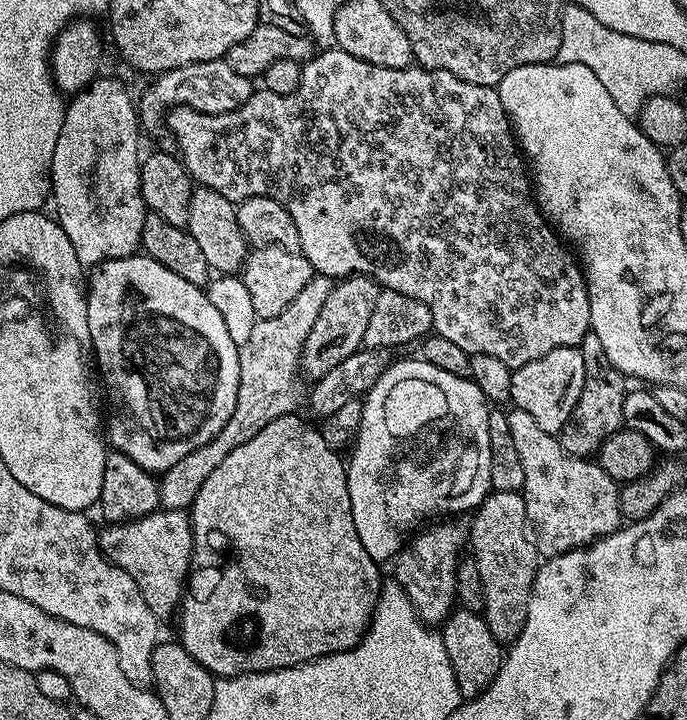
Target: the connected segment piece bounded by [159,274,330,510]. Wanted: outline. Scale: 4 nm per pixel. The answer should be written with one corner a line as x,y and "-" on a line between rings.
313,275
312,280
306,282
306,286
302,286
302,290
295,295
290,306
286,306
286,310
282,310
282,314
274,314
274,318
257,320
254,330
250,330
250,339
245,344
239,345
238,400
234,402
234,412
230,414
230,420
222,426
222,430
218,430
218,434
214,434
214,438
210,438
210,442
206,442
206,446
198,446
198,450
186,454
186,458
182,458
182,462
174,462
174,466
170,466
170,470
166,470
159,477
160,508
191,509
198,490
202,490
202,482
206,482
206,478
210,478
210,474
222,463
226,454
230,454
230,450
242,446
242,442
250,442
250,438
254,438
254,434
258,434
258,430
262,430
262,426
274,422
274,418
287,416
299,409
296,407
299,406
300,400
302,404
302,392
300,396
302,346
306,342
306,334
310,334
310,326
314,326
314,318
318,318
318,310
322,310
322,304
327,298
329,289
329,277

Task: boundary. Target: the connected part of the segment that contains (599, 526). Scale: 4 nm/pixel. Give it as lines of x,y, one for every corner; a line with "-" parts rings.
513,407
511,411
507,413
510,435
514,437
514,446
518,450
518,458
526,474
522,495
526,502
528,527
532,529
536,550
541,557
561,556
563,552
585,547
617,531
622,524
620,488
617,481
612,480
610,474
606,474
606,470
602,470
602,466
595,459
575,456
567,452
559,439
553,433
541,430
538,422
534,422
534,418
526,414
526,410

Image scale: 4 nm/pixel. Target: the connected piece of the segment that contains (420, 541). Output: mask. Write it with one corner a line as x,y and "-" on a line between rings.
452,522
433,523
436,525
433,528
425,527
423,529
425,532
421,536
413,535
401,547
394,560
395,583
400,584
402,590
406,590
414,610
429,626
443,625
444,621
452,615
454,605
457,603
456,566
461,555
460,547
463,544
465,547
466,544
466,532
463,527
460,529
458,525
448,523

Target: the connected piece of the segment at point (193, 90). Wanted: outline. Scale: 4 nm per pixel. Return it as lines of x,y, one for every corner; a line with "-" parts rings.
218,58
210,62
191,63
159,73
155,80
138,98
137,115
145,126
154,126
163,121
169,108
185,107
200,113
230,113
249,100
254,91
253,81
238,74
227,59

